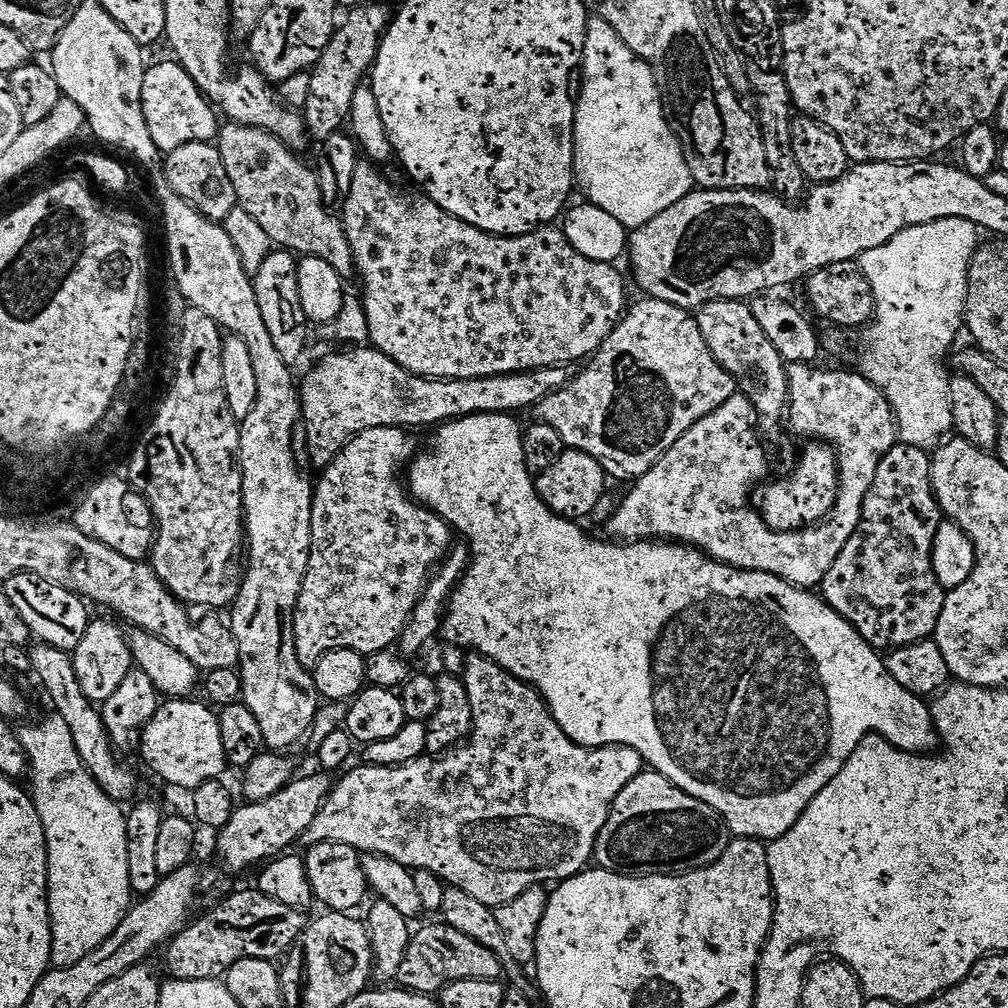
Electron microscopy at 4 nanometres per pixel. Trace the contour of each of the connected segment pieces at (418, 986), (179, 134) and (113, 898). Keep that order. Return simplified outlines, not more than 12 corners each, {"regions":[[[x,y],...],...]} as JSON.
{"regions":[[[446,923],[416,928],[395,983],[492,982],[500,959]],[[175,59],[147,69],[142,124],[160,153],[217,139],[218,112]],[[49,714],[18,732],[52,936],[114,934],[129,821]]]}

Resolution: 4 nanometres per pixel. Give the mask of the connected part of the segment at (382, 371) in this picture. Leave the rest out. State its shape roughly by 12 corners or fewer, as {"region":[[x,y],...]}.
{"region":[[371,346],[298,384],[317,470],[371,428],[519,414],[567,367],[427,380]]}

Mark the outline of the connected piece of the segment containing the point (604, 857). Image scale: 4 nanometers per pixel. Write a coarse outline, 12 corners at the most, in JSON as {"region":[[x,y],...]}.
{"region":[[645,770],[612,803],[594,860],[622,876],[708,868],[730,833]]}

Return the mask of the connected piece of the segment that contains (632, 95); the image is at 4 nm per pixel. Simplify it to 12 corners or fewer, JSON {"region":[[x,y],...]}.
{"region":[[584,37],[574,180],[625,230],[693,191],[652,68]]}

